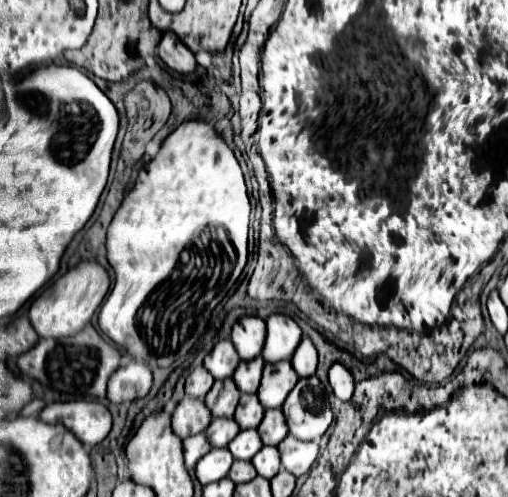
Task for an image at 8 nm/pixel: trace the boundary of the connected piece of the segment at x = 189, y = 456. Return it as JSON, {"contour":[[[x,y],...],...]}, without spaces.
{"contour":[[[197,433],[197,435],[191,435],[187,439],[183,439],[183,453],[185,453],[185,467],[187,471],[193,475],[195,471],[195,465],[197,461],[211,451],[211,445],[209,445],[209,439],[205,433]]]}

